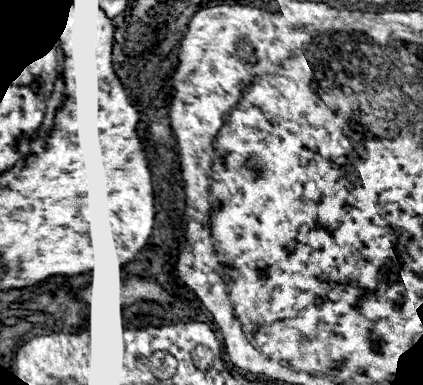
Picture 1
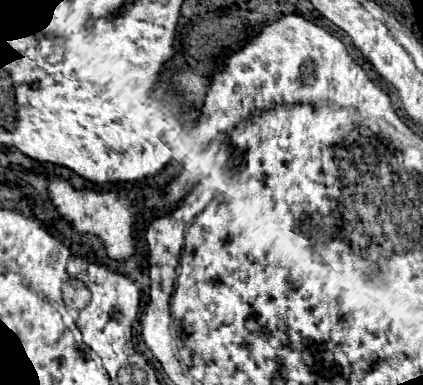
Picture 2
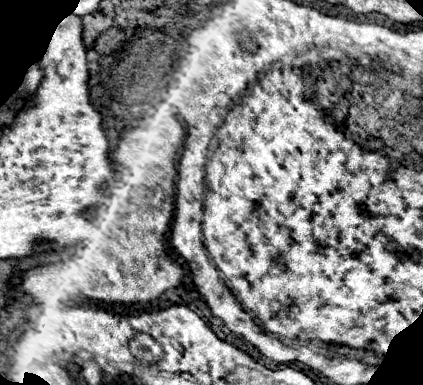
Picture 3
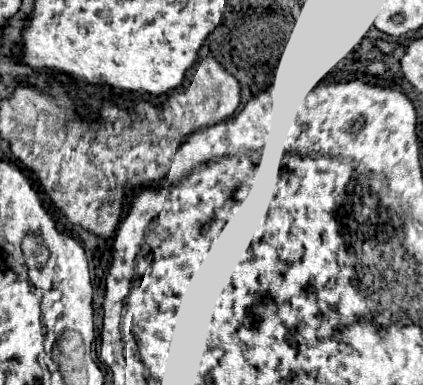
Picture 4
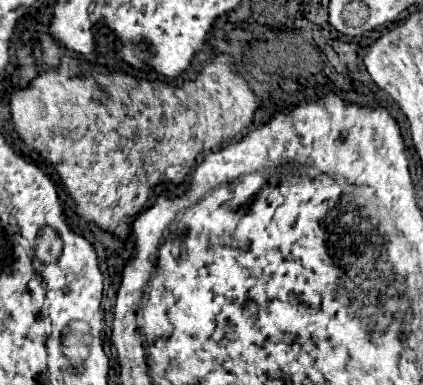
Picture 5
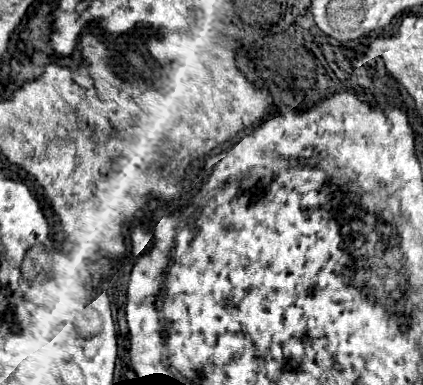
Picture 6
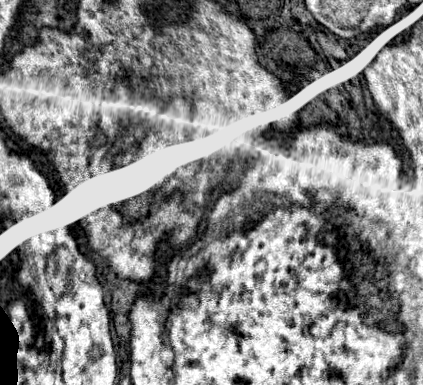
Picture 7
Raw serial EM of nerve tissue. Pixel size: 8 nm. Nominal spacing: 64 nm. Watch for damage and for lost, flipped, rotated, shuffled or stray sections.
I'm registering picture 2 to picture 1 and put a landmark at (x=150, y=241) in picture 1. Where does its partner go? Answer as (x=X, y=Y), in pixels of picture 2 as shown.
(x=143, y=189)

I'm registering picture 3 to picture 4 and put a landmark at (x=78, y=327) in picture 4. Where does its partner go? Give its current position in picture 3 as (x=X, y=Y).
(x=238, y=359)

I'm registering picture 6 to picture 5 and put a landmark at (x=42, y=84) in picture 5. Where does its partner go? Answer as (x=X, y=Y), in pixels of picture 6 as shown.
(x=29, y=98)

